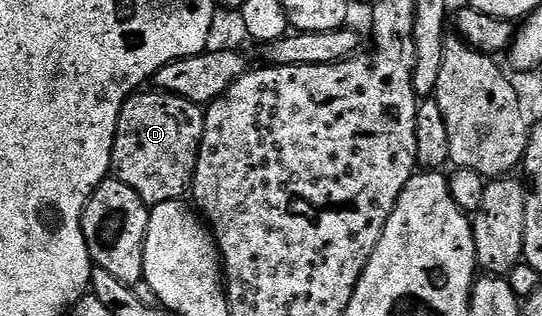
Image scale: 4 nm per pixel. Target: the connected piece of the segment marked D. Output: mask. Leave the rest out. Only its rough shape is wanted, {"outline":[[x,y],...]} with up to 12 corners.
{"outline":[[164,91],[121,109],[112,176],[152,207],[192,190],[205,109]]}

